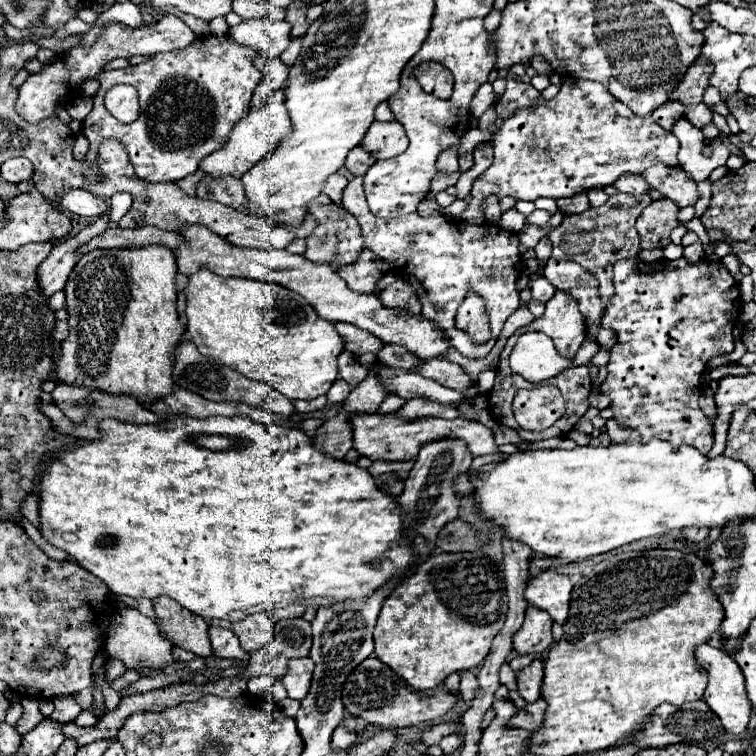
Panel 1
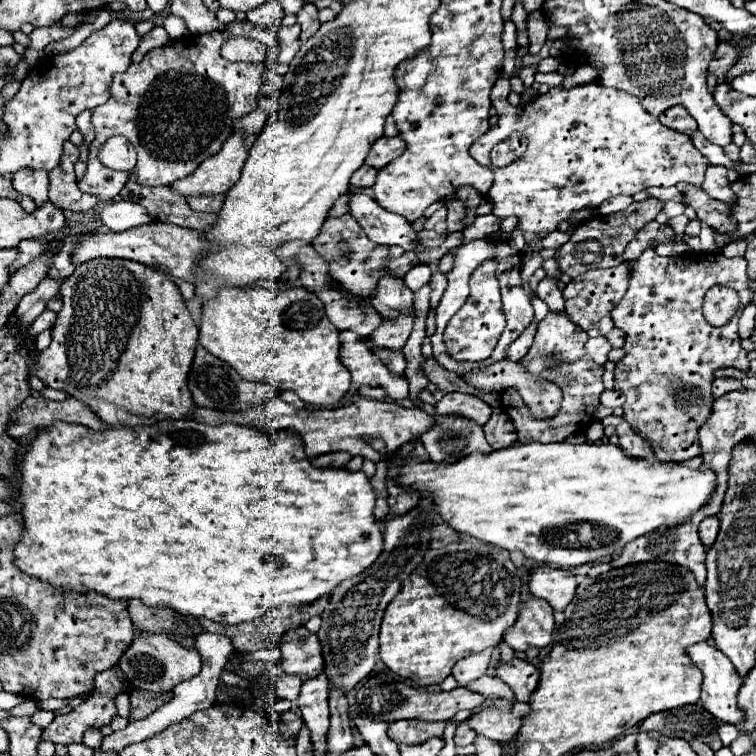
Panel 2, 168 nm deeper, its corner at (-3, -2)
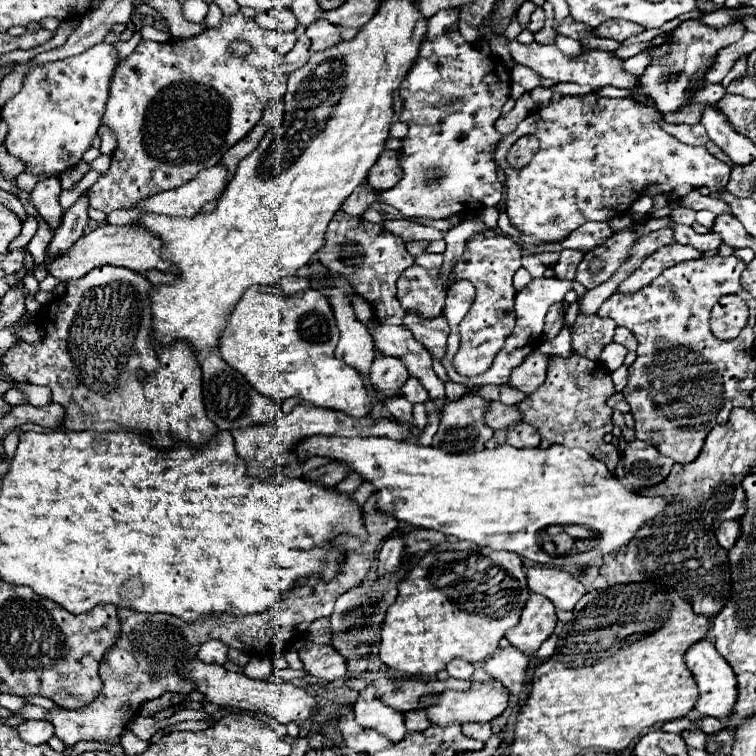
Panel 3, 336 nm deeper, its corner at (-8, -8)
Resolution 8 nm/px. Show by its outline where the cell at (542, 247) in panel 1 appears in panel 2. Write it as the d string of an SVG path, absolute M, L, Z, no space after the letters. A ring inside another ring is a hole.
M554 230L554 232L550 232L550 234L546 234L540 242L542 242L542 248L546 248L546 250L556 250L556 248L560 248L564 242L568 242L568 232L558 232L558 230Z

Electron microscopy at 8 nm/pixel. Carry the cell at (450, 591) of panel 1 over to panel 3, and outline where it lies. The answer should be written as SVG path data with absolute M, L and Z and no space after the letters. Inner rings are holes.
M459 540L437 544L421 560L401 580L397 600L387 608L381 624L379 658L389 668L431 678L453 658L483 662L499 648L503 634L527 656L535 654L553 634L557 626L555 606L545 596L529 592L525 568L517 554L493 552Z

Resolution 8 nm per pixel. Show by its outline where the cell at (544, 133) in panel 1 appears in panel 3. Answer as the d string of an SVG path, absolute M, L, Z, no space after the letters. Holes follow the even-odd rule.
M597 94L587 96L563 96L559 102L551 102L545 108L531 112L513 134L503 136L495 150L495 160L499 166L505 168L507 174L507 216L511 224L523 232L537 236L545 242L561 242L571 232L575 232L581 224L595 220L595 222L609 222L615 216L627 214L631 204L643 196L649 186L655 184L669 184L671 188L679 184L689 184L693 188L709 188L717 190L727 186L731 166L711 156L703 146L689 146L673 138L671 134L659 128L661 112L645 106L633 98L603 98ZM533 134L539 138L539 150L531 158L531 162L521 168L513 170L509 164L501 164L501 148L509 148L521 136Z

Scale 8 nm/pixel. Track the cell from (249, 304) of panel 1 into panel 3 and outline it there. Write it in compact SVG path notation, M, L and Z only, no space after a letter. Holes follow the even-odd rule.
M251 286L229 316L229 324L221 334L219 354L227 364L231 364L231 368L243 374L259 394L273 398L277 404L287 398L299 398L303 402L311 402L313 406L339 410L353 418L363 418L373 408L371 398L363 384L363 376L355 368L349 368L343 360L335 358L337 342L339 330L335 316L321 290L309 288L301 296L285 296L277 286Z

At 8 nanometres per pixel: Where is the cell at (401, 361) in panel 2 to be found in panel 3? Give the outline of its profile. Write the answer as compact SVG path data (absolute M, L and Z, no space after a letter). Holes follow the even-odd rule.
M409 378L401 390L403 390L403 396L411 404L425 404L429 400L429 394L425 392L425 388L421 386L421 382L417 378Z

